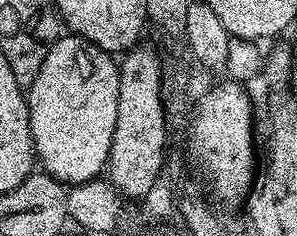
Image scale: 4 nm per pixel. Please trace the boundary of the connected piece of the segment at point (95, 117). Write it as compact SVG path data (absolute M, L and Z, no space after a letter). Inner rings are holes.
M69 32L47 52L39 76L27 87L29 127L36 161L44 173L78 186L102 177L109 165L121 71L114 55Z

